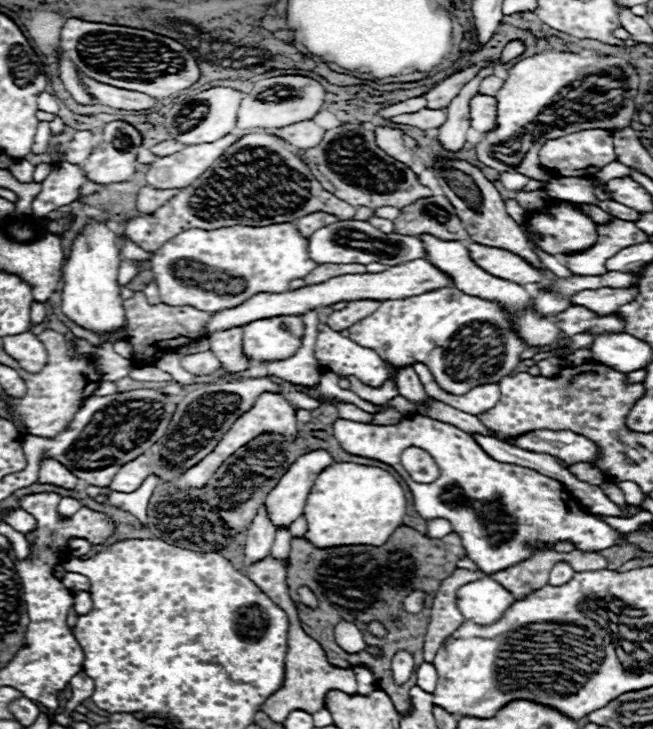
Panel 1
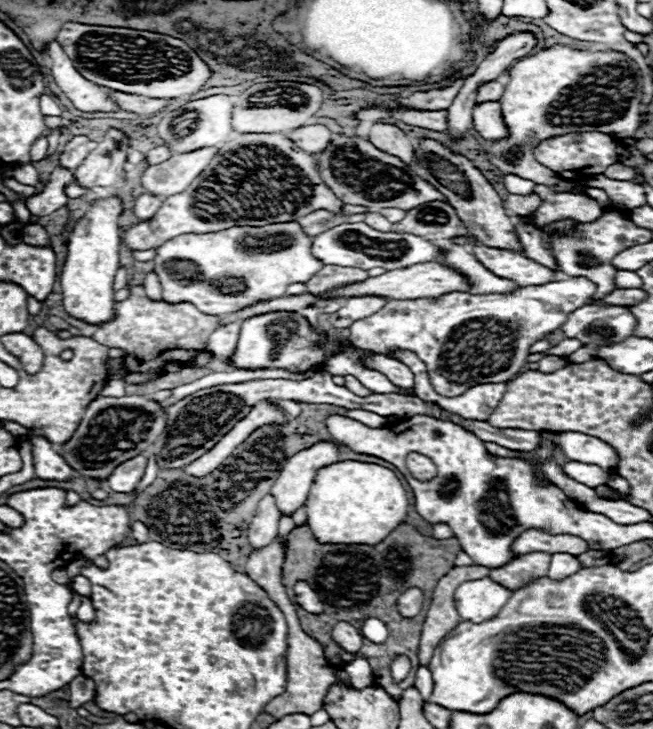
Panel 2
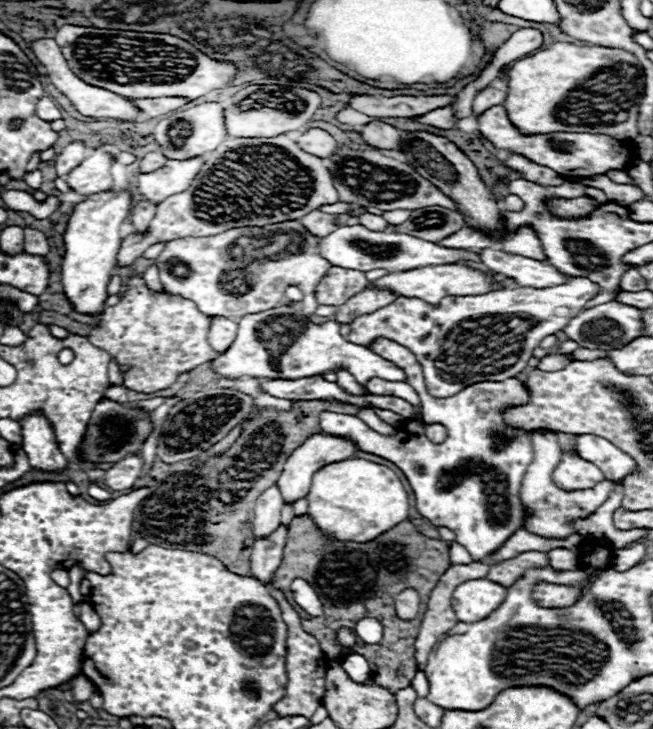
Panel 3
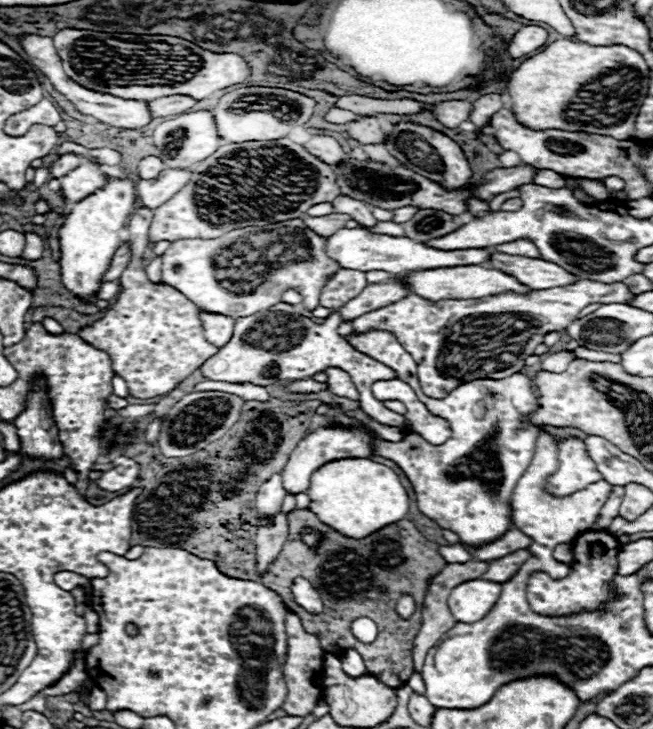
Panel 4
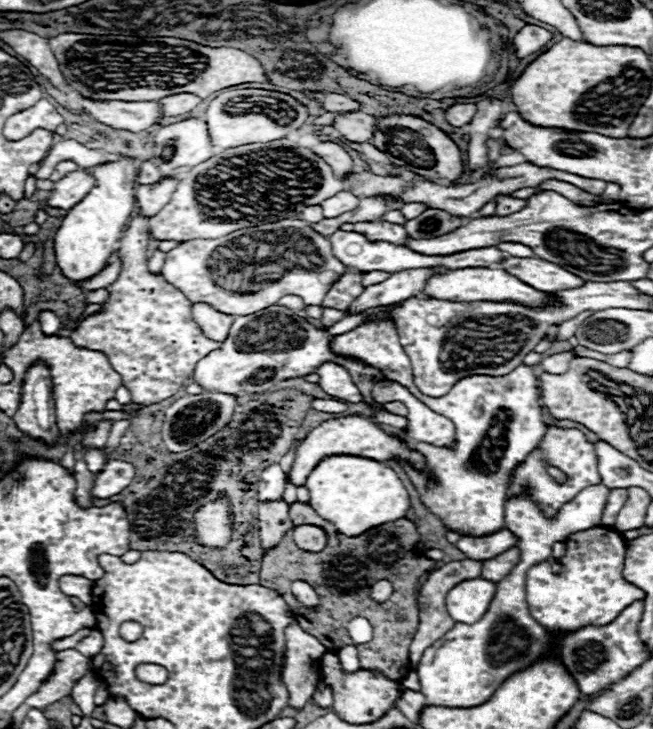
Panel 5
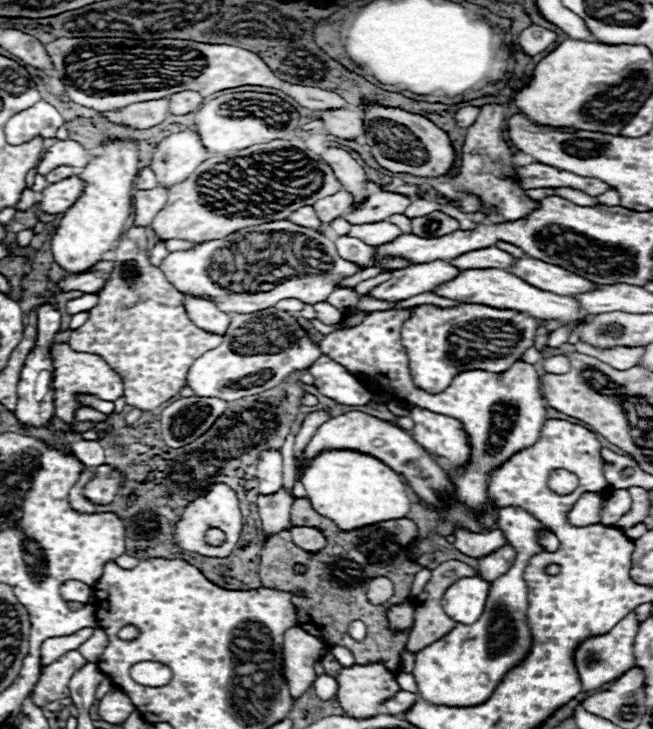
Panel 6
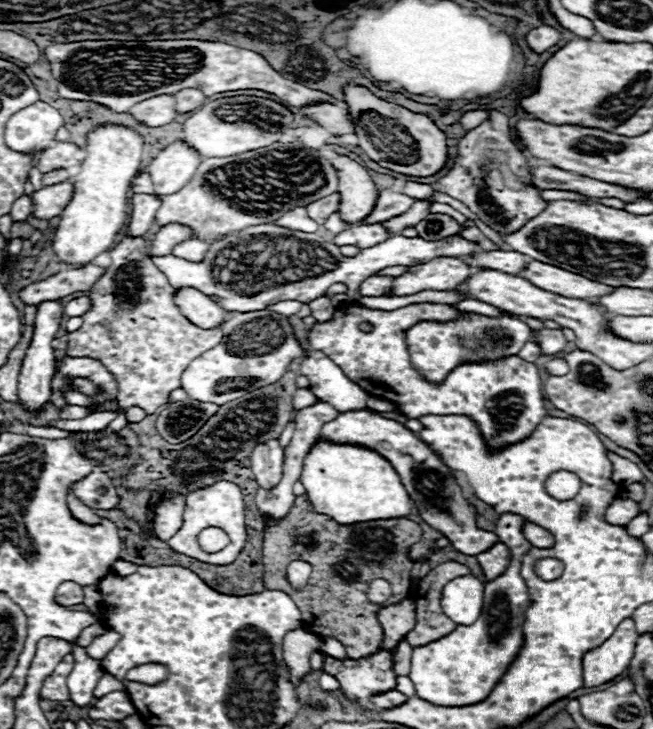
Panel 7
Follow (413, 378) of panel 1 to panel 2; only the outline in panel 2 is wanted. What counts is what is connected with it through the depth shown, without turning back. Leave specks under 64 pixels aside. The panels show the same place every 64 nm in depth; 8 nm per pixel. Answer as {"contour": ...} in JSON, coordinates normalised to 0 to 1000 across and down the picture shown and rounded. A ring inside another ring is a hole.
{"contour":[[[570,483],[560,494],[557,494],[557,502],[567,505],[567,508],[579,508],[585,510],[600,527],[613,529],[613,532],[625,532],[625,535],[634,535],[634,524],[631,524],[631,510],[625,502],[613,499],[609,494],[600,494],[588,486],[576,486]]]}

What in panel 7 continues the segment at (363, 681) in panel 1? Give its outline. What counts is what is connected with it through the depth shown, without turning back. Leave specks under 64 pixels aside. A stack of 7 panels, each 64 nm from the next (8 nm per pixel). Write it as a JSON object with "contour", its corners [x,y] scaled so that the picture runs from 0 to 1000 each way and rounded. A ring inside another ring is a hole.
{"contour":[[[505,872],[493,875],[493,894],[502,900],[511,900],[511,903],[530,903],[527,886],[515,875],[505,875]]]}

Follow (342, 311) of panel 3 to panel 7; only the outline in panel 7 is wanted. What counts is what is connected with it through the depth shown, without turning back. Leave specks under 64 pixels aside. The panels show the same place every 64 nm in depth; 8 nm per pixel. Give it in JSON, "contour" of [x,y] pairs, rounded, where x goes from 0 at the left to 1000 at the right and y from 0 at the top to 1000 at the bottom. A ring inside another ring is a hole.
{"contour":[[[671,351],[606,379],[600,406],[625,406],[646,398],[698,398],[723,379],[723,373],[726,370],[708,354]]]}

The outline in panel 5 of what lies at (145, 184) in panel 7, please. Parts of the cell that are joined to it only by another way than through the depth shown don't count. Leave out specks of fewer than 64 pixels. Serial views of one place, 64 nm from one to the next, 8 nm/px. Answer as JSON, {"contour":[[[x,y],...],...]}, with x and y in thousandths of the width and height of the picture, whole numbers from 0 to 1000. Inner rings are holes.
{"contour":[[[233,219],[217,222],[214,236],[211,236],[211,244],[208,244],[208,252],[239,252],[239,250],[245,250],[242,230],[233,225]]]}

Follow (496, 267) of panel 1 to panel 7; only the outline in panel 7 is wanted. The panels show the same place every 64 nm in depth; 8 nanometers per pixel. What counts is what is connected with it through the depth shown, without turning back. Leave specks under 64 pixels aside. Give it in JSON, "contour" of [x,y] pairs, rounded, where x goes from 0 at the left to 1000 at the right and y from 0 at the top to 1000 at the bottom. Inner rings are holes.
{"contour":[[[812,357],[806,370],[796,379],[821,390],[824,395],[836,395],[839,401],[851,401],[870,409],[900,409],[904,412],[904,409],[919,409],[919,406],[940,401],[937,392],[900,384],[888,376],[879,376],[879,373],[870,373],[855,365],[824,359],[824,357]]]}

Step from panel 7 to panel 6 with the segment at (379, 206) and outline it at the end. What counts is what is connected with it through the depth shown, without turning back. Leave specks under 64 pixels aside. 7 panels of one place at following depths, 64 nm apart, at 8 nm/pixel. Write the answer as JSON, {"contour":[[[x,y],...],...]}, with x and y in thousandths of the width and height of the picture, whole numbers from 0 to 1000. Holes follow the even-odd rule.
{"contour":[[[573,261],[573,266],[564,269],[560,280],[548,285],[545,291],[530,291],[527,299],[536,307],[567,307],[567,305],[585,305],[594,302],[600,294],[619,294],[619,288],[631,280],[625,269],[613,269],[591,261]]]}

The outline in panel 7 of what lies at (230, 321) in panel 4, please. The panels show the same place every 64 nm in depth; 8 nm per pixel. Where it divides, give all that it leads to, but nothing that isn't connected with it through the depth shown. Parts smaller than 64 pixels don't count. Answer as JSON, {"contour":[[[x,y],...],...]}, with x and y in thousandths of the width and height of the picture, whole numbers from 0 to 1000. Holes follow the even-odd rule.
{"contour":[[[273,395],[266,406],[276,428],[306,450],[331,450],[343,439],[343,425],[300,395]]]}

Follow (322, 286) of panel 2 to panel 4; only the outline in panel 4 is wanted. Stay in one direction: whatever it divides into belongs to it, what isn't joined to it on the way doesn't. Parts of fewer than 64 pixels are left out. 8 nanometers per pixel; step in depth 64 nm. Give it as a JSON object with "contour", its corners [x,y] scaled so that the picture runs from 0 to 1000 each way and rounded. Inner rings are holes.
{"contour":[[[527,370],[515,373],[490,403],[490,420],[496,422],[524,422],[533,412],[548,406],[564,392],[557,376],[551,370]]]}

